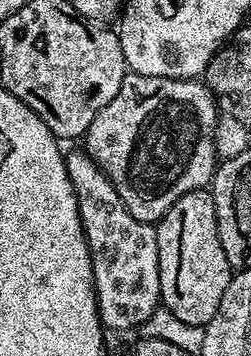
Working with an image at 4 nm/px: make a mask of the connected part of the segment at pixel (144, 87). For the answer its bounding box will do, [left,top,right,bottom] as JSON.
[83,71,219,223]

